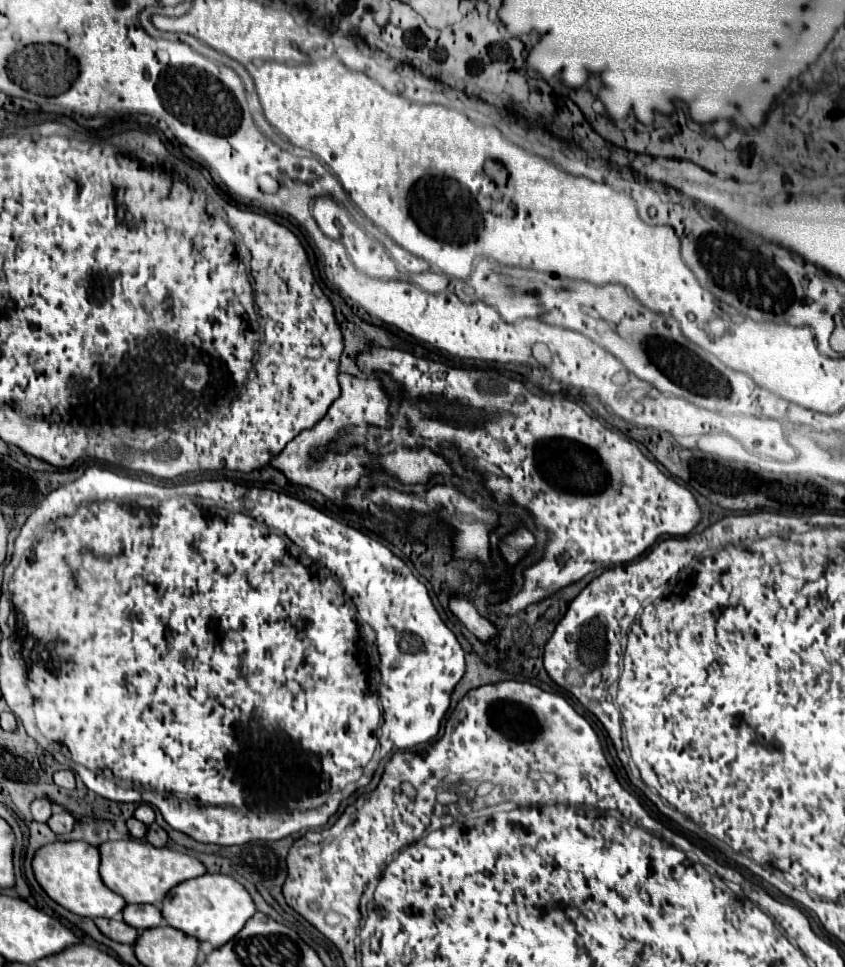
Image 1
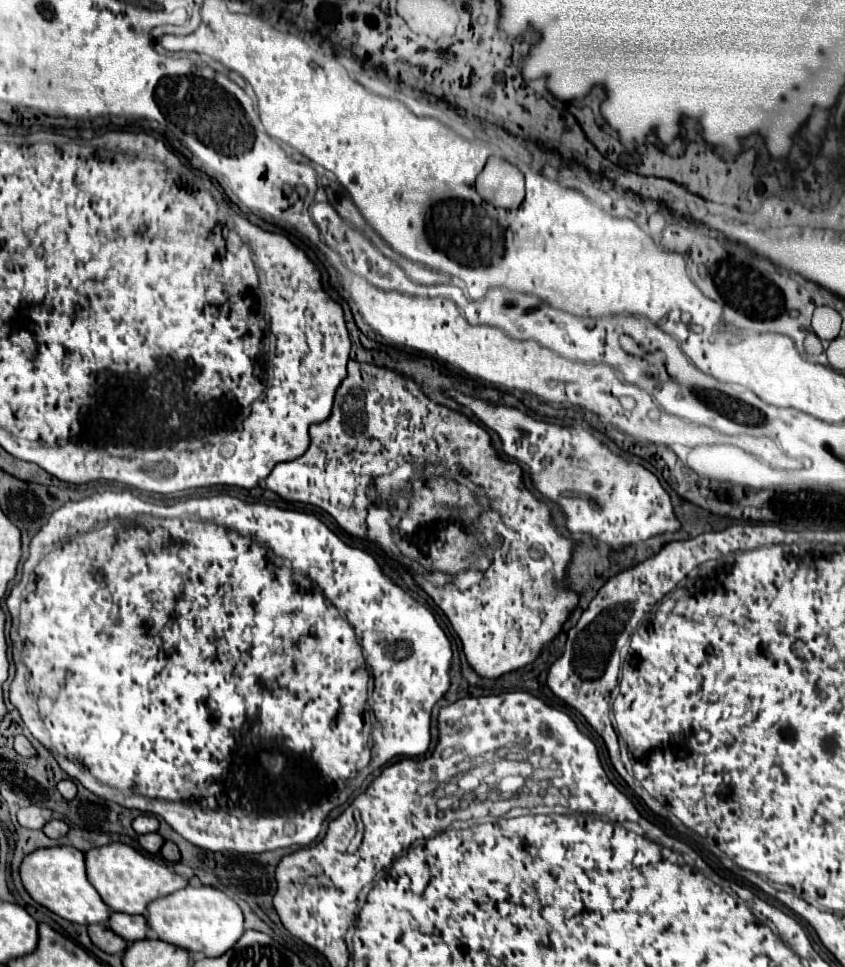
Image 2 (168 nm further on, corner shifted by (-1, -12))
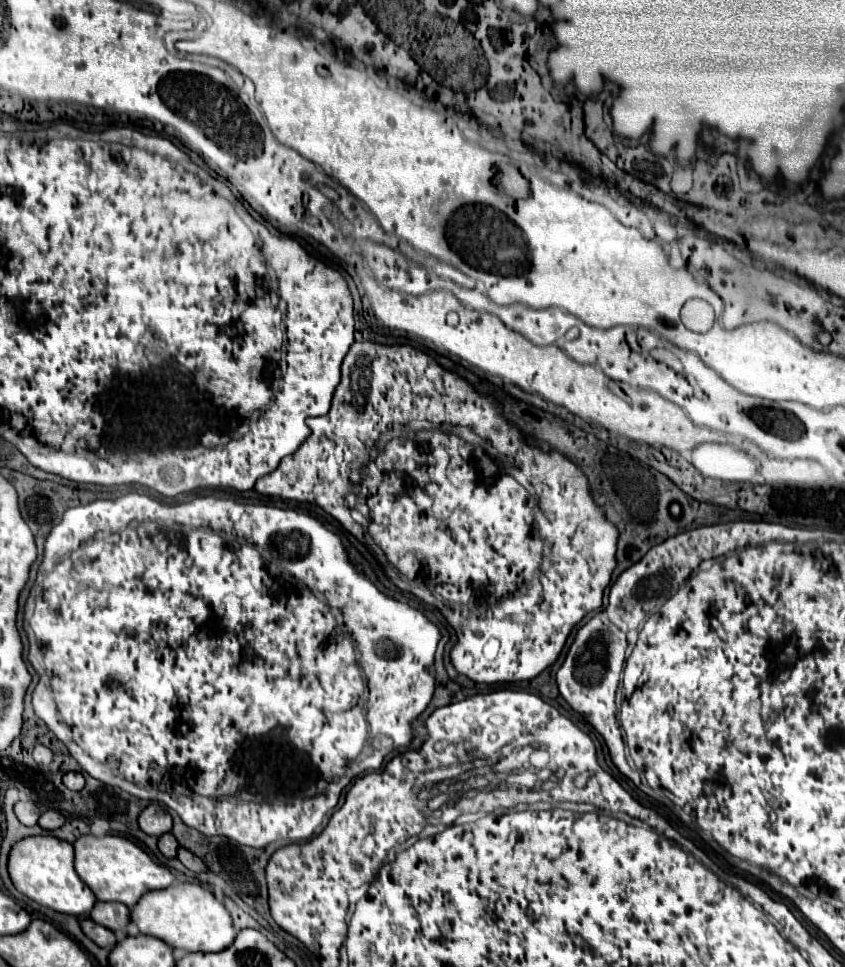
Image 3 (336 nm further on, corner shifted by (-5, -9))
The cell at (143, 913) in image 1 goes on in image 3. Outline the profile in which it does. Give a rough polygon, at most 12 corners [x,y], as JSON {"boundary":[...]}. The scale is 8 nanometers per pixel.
{"boundary":[[96,902],[90,916],[112,932],[132,924],[130,908]]}

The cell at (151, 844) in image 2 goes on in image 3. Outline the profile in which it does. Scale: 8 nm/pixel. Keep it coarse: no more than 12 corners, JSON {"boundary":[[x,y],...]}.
{"boundary":[[170,832],[158,838],[158,848],[166,858],[174,858],[178,842]]}

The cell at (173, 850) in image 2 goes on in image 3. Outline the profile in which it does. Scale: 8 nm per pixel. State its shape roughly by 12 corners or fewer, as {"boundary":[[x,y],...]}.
{"boundary":[[178,848],[178,860],[192,872],[204,872],[204,862]]}

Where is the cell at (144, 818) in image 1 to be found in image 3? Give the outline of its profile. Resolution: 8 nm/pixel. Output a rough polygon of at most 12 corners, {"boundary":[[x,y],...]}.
{"boundary":[[150,804],[138,818],[150,836],[172,828],[172,816],[160,804]]}

